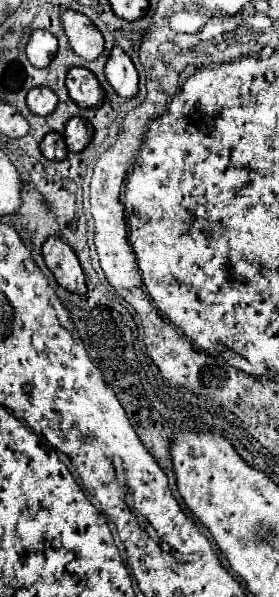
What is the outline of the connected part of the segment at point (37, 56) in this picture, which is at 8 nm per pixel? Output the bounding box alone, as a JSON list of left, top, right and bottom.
[26,29,58,67]

